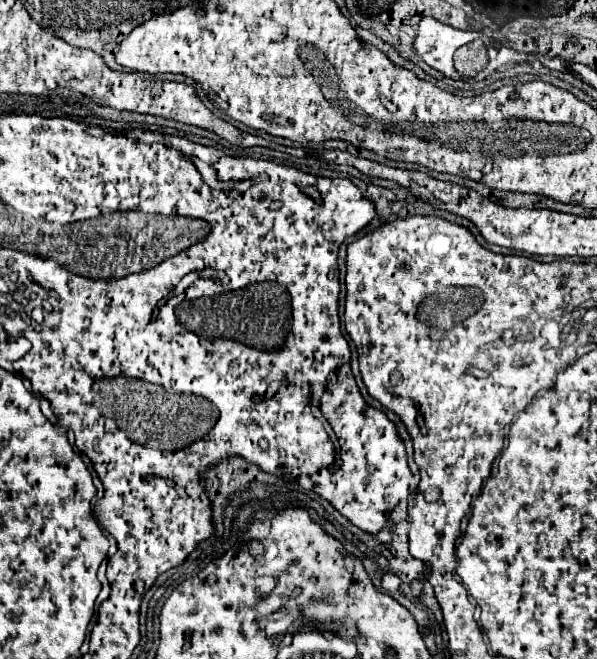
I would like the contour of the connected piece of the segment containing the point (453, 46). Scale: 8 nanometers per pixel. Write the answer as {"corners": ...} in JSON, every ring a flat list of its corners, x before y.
{"corners":[[430,16,422,18,418,24,418,36,414,40,414,50,416,54,434,70,444,74,446,78,460,78,454,70,452,56,454,52,464,46,468,32,454,30,448,24,442,24]]}

